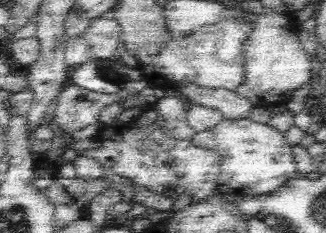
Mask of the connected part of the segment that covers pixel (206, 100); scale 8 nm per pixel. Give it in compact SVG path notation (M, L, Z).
M195 83L173 87L195 104L221 111L225 120L247 119L249 111L255 106L236 91L224 88L203 88Z

